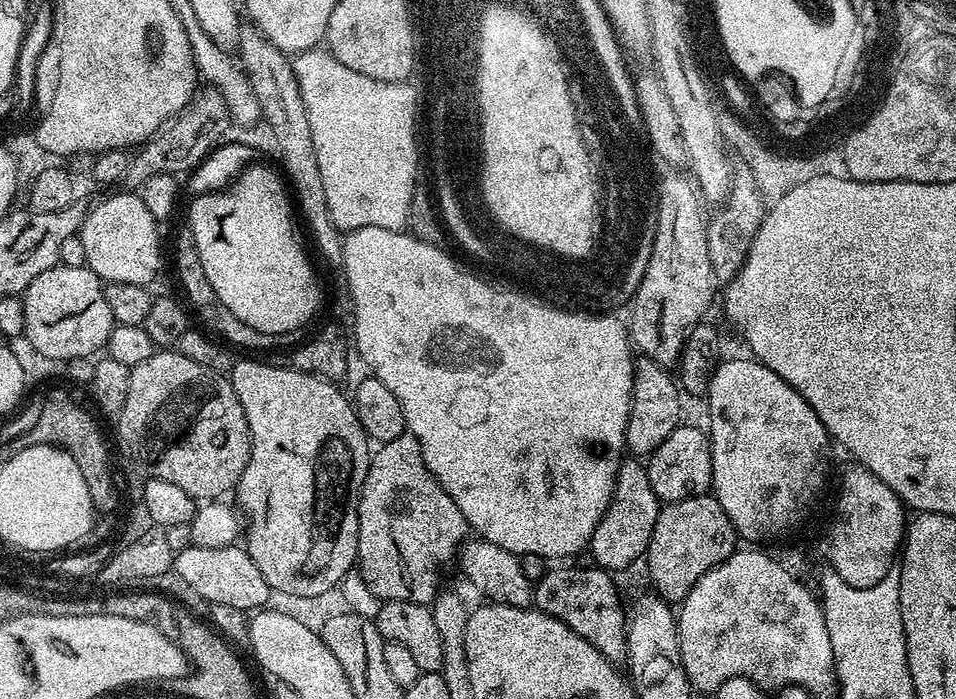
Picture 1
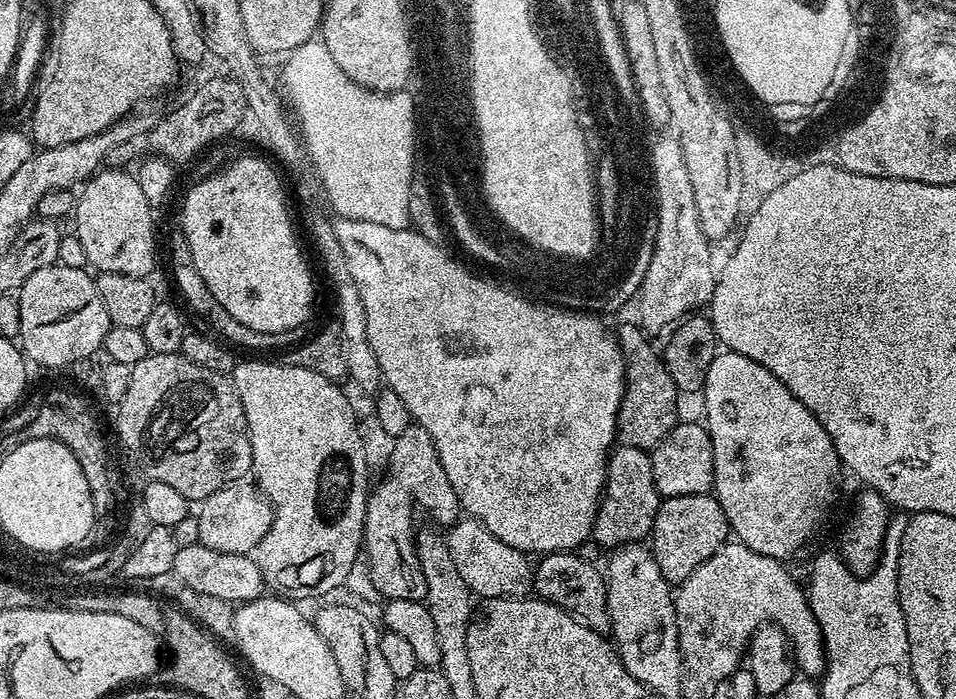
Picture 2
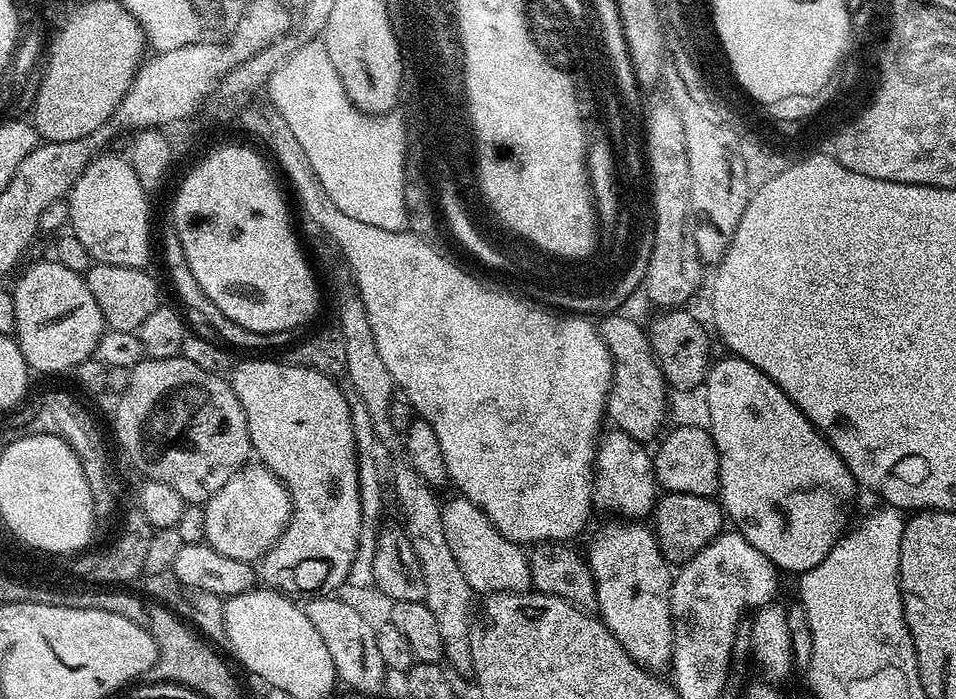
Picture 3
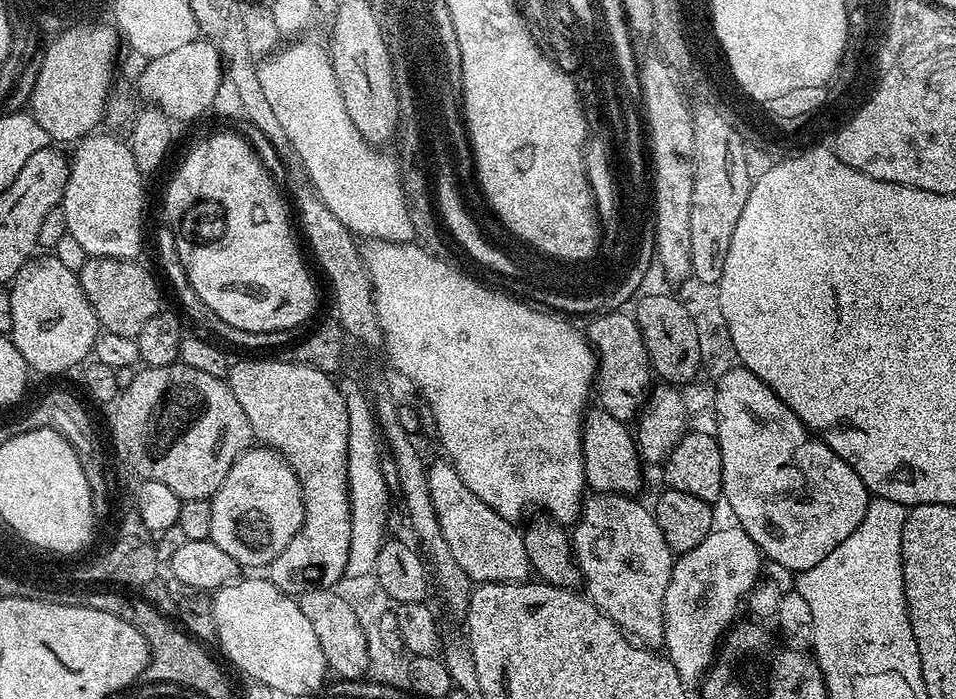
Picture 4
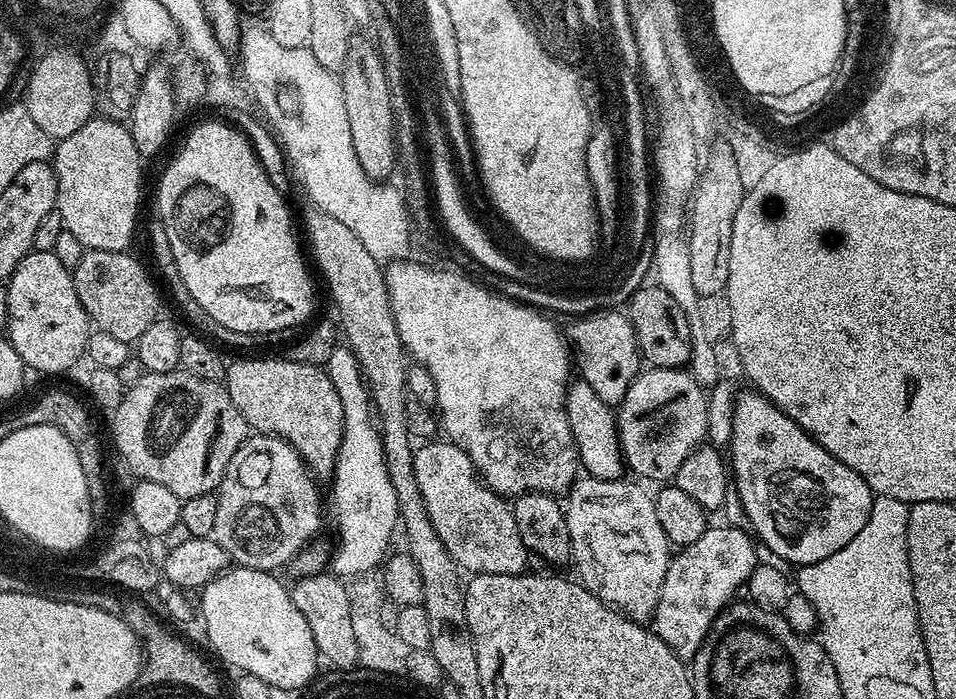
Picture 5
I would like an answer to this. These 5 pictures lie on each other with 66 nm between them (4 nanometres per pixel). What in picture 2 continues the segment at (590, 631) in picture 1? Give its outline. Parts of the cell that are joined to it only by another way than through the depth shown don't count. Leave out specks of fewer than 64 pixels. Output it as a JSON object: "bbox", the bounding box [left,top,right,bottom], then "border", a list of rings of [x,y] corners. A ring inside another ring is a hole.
{"bbox":[534,552,609,633],"border":[[[549,552],[539,557],[540,565],[534,568],[534,592],[541,600],[548,600],[563,612],[569,612],[574,619],[582,622],[587,628],[603,633],[609,627],[608,622],[608,589],[605,577],[588,560],[571,552]]]}

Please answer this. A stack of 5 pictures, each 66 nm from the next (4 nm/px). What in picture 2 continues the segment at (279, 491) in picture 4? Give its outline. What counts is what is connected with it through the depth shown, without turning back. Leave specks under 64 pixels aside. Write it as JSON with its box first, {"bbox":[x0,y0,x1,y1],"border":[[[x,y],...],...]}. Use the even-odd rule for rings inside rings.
{"bbox":[195,482,272,554],"border":[[[248,482],[229,484],[199,501],[198,508],[200,512],[197,511],[195,517],[200,543],[226,554],[255,553],[258,542],[262,542],[266,530],[272,525],[272,505]]]}

